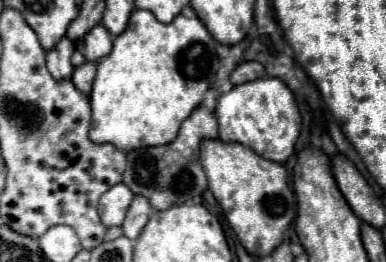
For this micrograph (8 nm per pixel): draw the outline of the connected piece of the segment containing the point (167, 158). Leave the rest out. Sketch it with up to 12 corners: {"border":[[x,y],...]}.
{"border":[[203,105],[173,143],[127,153],[123,183],[157,211],[207,191],[199,161],[217,119]]}

